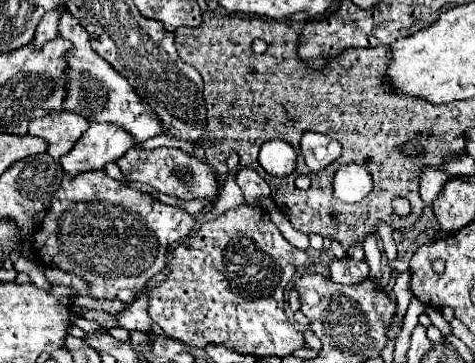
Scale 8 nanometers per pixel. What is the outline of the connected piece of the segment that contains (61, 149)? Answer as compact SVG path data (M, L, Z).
M51 111L45 117L33 119L33 123L29 123L29 135L45 139L49 143L47 153L53 159L59 159L73 149L87 127L89 123L79 115L69 111Z

